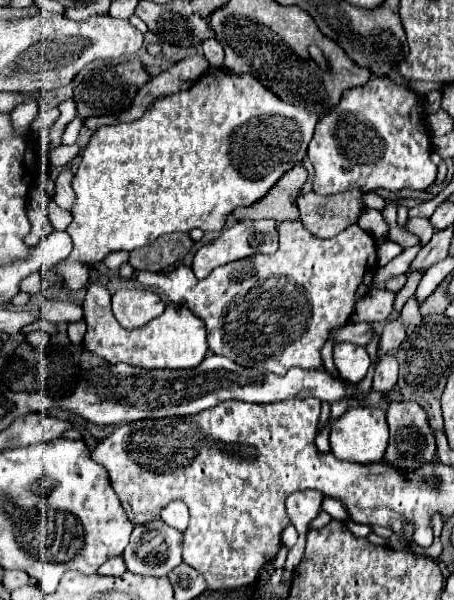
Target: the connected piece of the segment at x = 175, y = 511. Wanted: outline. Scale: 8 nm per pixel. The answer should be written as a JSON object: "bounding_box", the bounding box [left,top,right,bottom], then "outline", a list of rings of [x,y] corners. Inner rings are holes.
{"bounding_box":[161,500,189,532],"outline":[[[175,500],[175,502],[169,502],[163,512],[161,512],[161,520],[169,526],[173,526],[175,530],[183,532],[189,524],[189,510],[187,506],[181,502],[181,500]]]}

